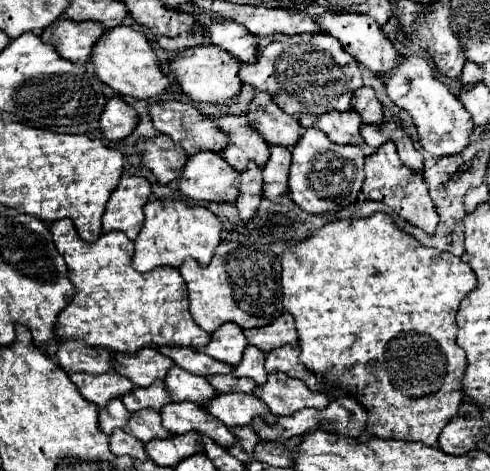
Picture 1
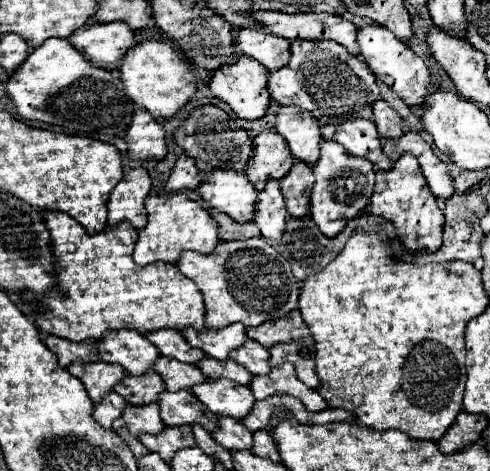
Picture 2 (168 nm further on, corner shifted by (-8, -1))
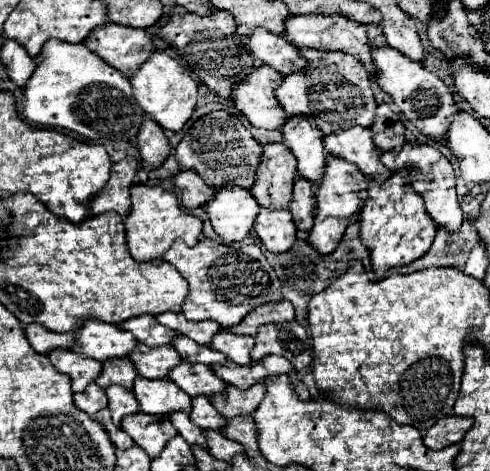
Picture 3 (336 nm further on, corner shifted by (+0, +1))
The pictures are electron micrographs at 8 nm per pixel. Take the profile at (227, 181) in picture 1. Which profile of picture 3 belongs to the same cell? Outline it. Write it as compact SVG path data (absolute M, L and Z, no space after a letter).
M224 186L204 208L214 232L224 240L224 244L242 242L254 228L256 214L260 212L252 194L238 186Z

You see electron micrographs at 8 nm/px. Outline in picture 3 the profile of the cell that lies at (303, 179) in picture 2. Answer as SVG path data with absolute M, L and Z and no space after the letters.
M296 178L294 182L294 196L290 202L290 212L294 216L294 224L298 230L312 230L312 222L314 222L314 210L316 210L316 200L312 198L314 190L312 184L304 178Z

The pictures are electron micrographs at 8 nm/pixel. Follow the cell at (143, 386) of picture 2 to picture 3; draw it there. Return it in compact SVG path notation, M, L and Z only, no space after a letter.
M120 358L120 362L104 362L102 366L104 366L102 374L100 374L100 378L96 378L96 384L100 388L108 388L112 384L132 388L134 378L138 376L134 364L126 358Z

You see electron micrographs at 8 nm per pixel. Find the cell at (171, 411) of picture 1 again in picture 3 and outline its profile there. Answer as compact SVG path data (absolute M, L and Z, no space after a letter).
M138 376L132 390L144 414L160 416L160 414L172 414L178 410L190 412L192 408L192 398L188 398L188 394L184 394L184 390L180 390L168 378L148 382L146 378Z

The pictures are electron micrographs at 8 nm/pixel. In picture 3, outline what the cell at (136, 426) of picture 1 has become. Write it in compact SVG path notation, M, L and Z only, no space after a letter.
M108 386L104 392L108 396L108 410L114 424L120 424L120 420L126 414L132 414L138 410L138 402L132 390L124 390L122 386Z

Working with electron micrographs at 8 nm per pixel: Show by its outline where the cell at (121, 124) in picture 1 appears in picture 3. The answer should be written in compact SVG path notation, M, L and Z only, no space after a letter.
M144 120L138 132L138 150L144 170L154 170L164 164L170 154L170 142L160 124L156 124L154 120Z

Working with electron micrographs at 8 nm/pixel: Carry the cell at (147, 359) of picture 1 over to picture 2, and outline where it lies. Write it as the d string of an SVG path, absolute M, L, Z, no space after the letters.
M128 330L108 332L102 340L98 340L98 352L100 360L120 364L132 376L146 374L160 358L158 348L148 342L146 336Z

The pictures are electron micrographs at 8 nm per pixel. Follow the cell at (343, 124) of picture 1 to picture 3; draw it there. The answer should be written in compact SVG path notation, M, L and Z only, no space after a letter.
M352 126L348 130L338 130L324 138L324 148L330 156L356 164L364 176L374 176L372 180L376 182L384 182L392 176L392 172L380 162L380 150L374 146L368 128Z

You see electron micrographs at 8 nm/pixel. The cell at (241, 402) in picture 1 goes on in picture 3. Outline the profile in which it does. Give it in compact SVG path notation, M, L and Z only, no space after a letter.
M186 360L176 366L176 370L168 372L168 378L178 384L188 396L214 396L214 394L224 394L226 384L220 380L208 366L204 364L190 364Z

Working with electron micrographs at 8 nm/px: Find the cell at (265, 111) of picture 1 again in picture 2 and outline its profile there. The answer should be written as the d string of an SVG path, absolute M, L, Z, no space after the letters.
M282 106L276 112L276 132L286 140L292 156L314 164L318 160L318 144L322 140L318 120L296 106Z

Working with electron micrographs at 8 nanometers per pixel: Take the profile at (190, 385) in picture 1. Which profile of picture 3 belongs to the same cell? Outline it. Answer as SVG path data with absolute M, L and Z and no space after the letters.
M136 344L136 350L132 350L132 354L128 356L132 360L132 364L136 366L138 374L144 378L166 378L168 370L174 368L182 358L178 356L178 352L174 350L174 346L144 346L144 344Z

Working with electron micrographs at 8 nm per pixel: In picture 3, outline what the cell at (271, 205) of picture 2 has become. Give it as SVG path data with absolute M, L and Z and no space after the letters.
M262 208L254 232L262 240L264 248L272 254L282 254L284 250L290 250L296 242L296 226L292 222L290 210L268 210Z

